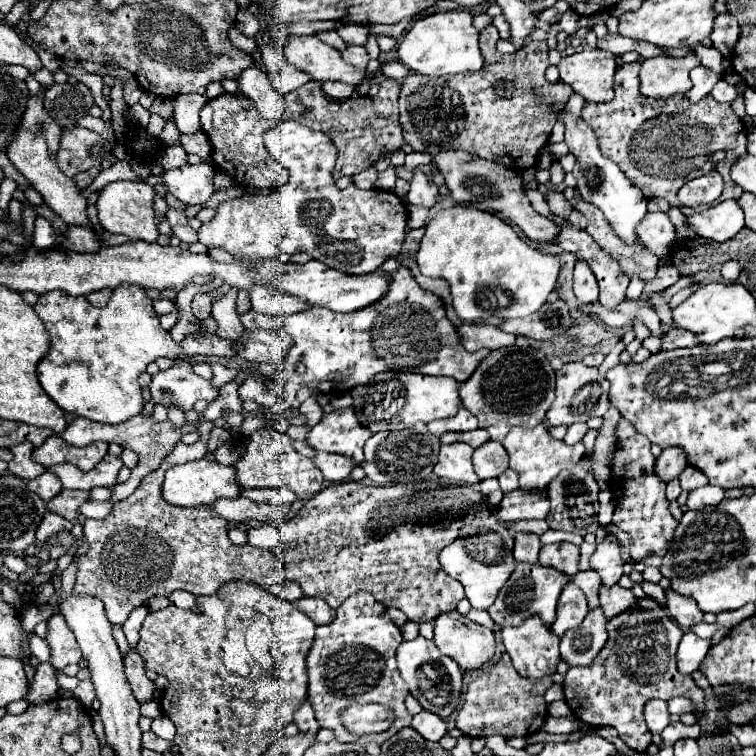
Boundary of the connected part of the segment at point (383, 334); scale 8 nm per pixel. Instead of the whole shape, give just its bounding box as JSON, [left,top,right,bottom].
[240,265,490,395]

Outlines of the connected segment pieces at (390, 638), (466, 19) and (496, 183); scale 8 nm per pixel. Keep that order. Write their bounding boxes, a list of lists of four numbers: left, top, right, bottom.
[[306,591,412,745],[398,11,482,75],[434,151,560,243]]

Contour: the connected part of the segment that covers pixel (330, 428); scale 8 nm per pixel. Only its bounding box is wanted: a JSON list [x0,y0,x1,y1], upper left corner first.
[306,407,372,463]

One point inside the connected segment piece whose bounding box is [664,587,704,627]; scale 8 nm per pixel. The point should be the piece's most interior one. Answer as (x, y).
(684, 610)

